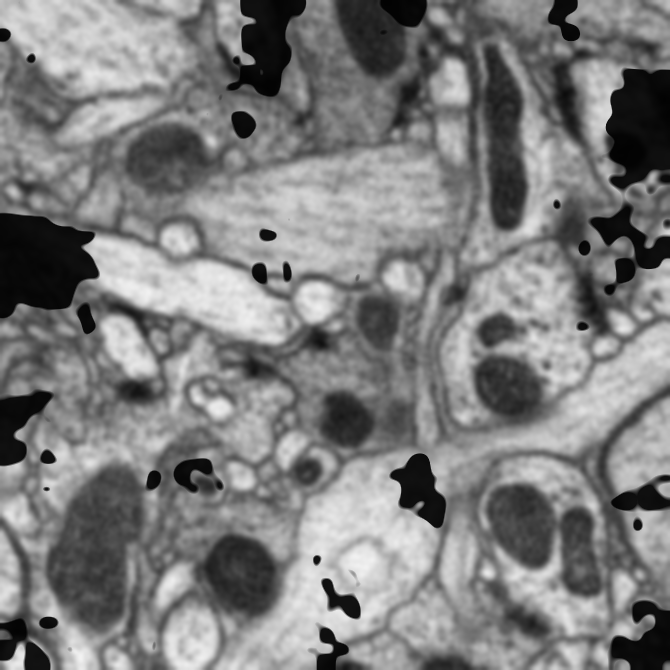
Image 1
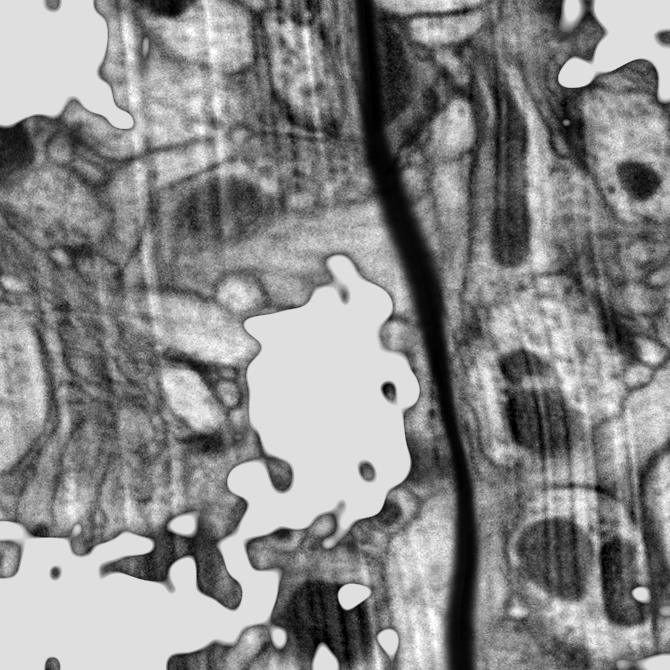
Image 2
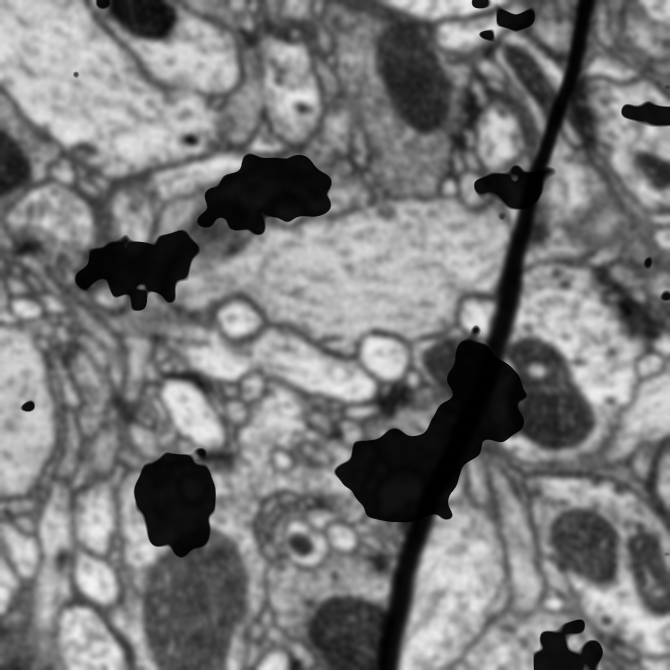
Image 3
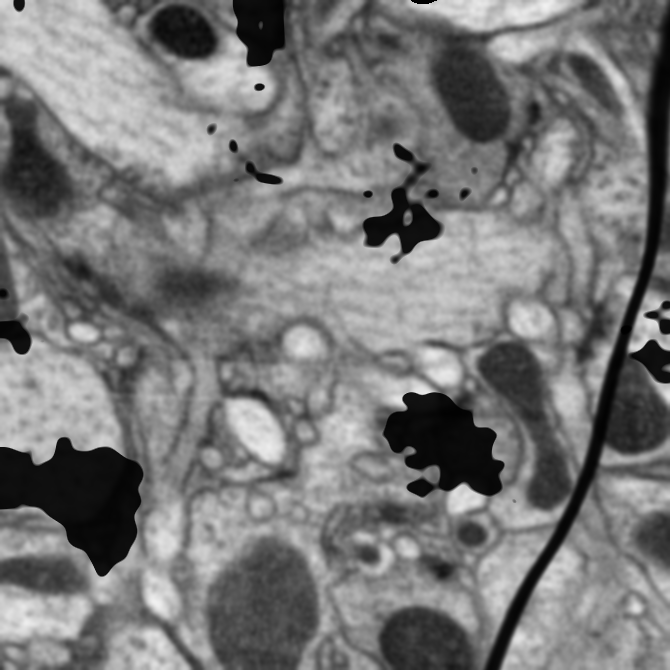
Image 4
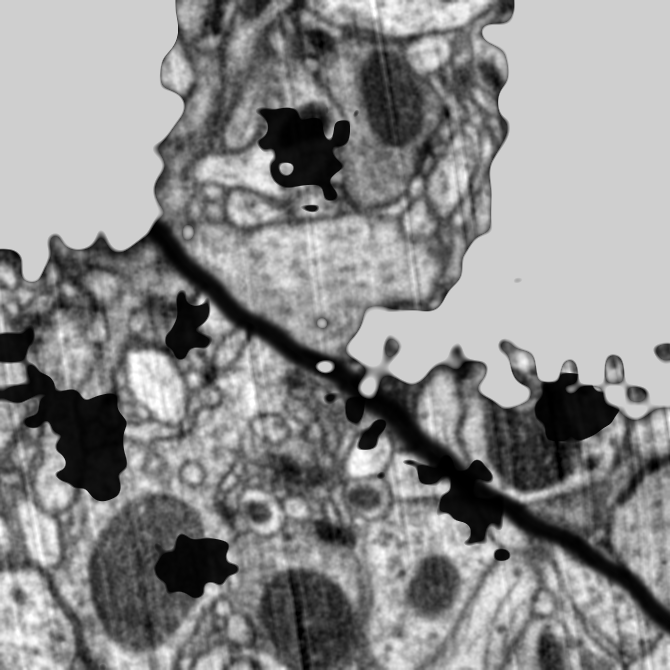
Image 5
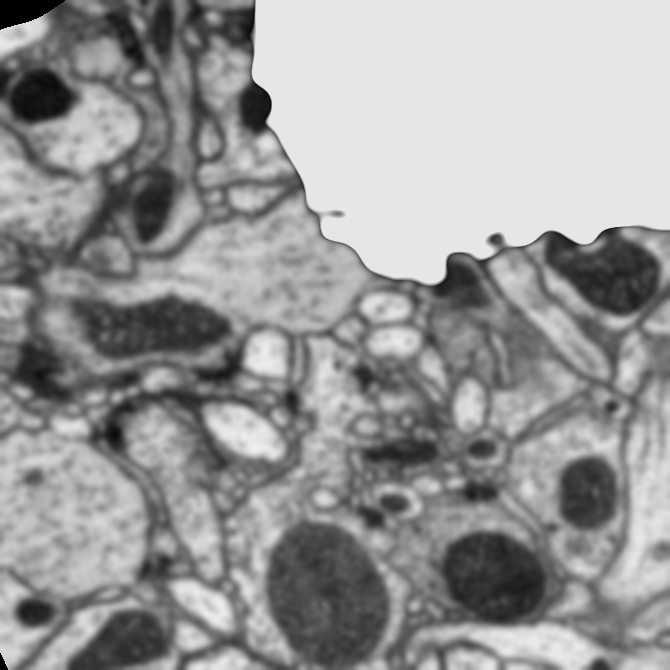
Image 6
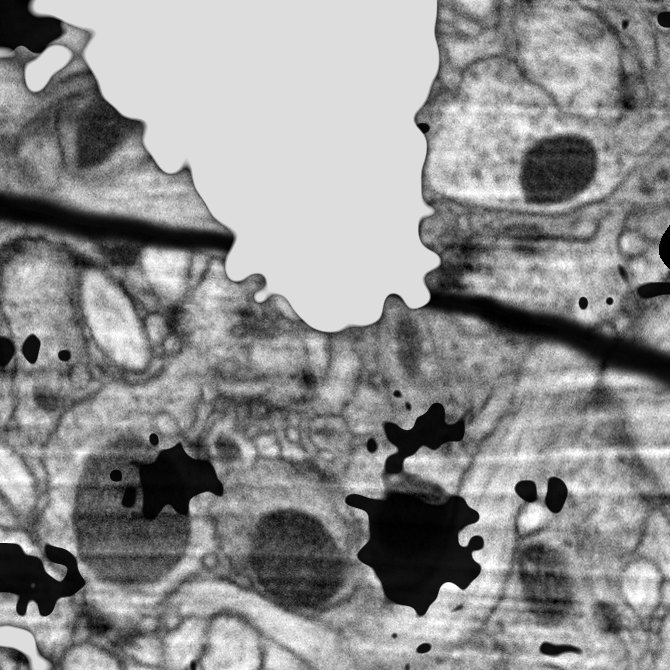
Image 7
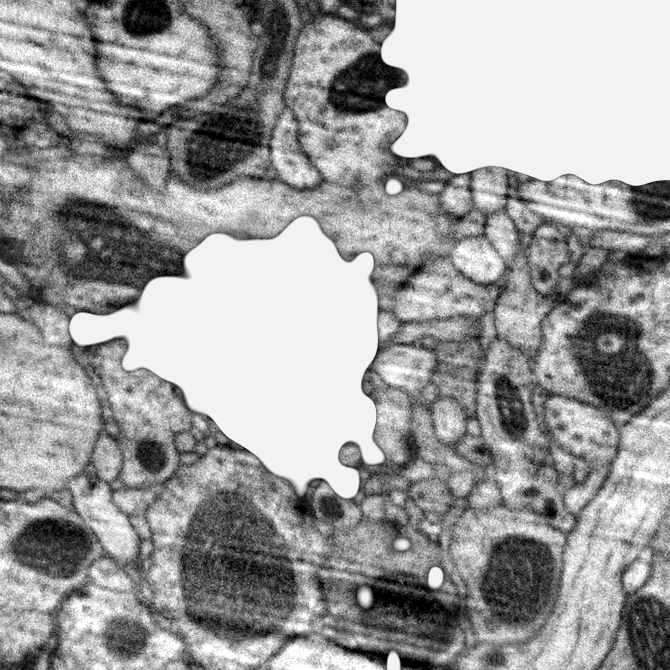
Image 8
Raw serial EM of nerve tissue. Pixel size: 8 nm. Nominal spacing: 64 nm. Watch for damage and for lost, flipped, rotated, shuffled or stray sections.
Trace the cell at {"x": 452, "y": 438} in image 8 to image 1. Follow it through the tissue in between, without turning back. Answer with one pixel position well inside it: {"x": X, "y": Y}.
{"x": 289, "y": 447}

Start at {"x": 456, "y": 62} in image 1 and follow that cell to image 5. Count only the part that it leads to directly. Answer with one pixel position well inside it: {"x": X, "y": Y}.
{"x": 446, "y": 186}

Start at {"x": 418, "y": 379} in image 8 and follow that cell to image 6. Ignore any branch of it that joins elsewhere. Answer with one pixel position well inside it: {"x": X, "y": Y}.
{"x": 401, "y": 342}

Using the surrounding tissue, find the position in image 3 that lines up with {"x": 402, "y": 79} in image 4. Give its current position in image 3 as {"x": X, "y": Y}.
{"x": 355, "y": 68}

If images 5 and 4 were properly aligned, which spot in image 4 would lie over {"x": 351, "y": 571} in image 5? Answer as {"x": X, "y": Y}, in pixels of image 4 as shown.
{"x": 468, "y": 605}

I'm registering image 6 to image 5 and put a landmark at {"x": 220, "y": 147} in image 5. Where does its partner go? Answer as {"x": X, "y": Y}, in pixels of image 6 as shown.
{"x": 201, "y": 159}

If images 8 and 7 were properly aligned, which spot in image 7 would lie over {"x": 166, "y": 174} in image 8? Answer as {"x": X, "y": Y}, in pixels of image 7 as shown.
{"x": 55, "y": 157}

